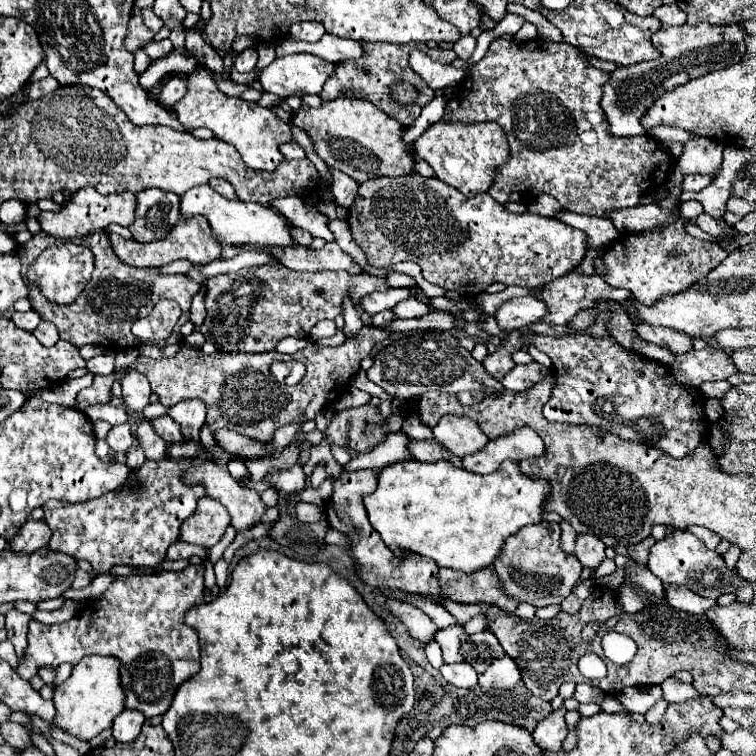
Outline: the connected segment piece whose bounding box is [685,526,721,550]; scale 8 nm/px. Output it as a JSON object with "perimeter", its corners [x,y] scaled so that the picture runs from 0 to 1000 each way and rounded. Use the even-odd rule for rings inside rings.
{"perimeter":[[[909,696],[906,698],[909,704],[914,704],[917,709],[922,709],[938,728],[946,728],[946,722],[954,717],[954,712],[948,712],[948,706],[943,706],[943,704],[938,704],[938,701],[933,701],[933,698],[927,698],[927,696]]]}

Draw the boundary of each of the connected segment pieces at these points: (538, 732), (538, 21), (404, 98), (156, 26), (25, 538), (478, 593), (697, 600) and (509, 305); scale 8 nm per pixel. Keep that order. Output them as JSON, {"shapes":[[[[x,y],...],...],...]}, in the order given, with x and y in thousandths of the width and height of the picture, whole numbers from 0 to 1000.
{"shapes":[[[[739,937],[710,958],[705,976],[718,992],[734,992],[734,995],[742,992],[742,981],[750,974],[750,958],[745,944],[747,944],[747,937]]],[[[671,5],[671,16],[687,19],[687,21],[692,21],[697,29],[708,32],[708,34],[713,37],[713,50],[721,50],[721,53],[729,53],[729,56],[745,56],[745,48],[742,48],[742,42],[739,42],[739,37],[734,37],[716,16],[700,13],[700,11],[694,11],[692,5]]],[[[520,111],[517,119],[528,138],[544,138],[552,130],[552,119],[544,111]]],[[[200,11],[189,13],[189,29],[192,29],[192,34],[194,34],[197,40],[202,40],[202,42],[210,42],[210,40],[213,40],[213,34],[216,34],[213,24],[208,24],[208,21],[202,19],[202,13],[200,13]]],[[[36,688],[22,709],[12,714],[12,728],[20,728],[25,733],[41,733],[52,725],[60,725],[65,720],[65,696],[60,696],[60,688]]],[[[583,751],[581,775],[591,791],[610,799],[644,796],[657,799],[671,810],[679,810],[684,804],[679,794],[671,794],[668,786],[663,786],[663,775],[657,775],[657,759],[652,759],[652,754],[647,751],[631,754],[626,759],[610,759],[602,754]]],[[[885,772],[880,775],[880,794],[885,802],[906,807],[911,812],[933,812],[938,804],[946,802],[946,794],[940,791],[930,791],[906,775],[885,775]]],[[[697,392],[697,394],[676,394],[665,399],[655,413],[655,423],[663,437],[673,439],[673,437],[697,434],[708,423],[718,421],[718,415],[721,415],[721,402],[713,394]]]]}

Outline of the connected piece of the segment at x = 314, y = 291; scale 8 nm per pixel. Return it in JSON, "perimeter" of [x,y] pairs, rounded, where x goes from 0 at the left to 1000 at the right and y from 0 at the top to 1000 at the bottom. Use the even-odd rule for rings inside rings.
{"perimeter":[[[372,349],[319,354],[316,360],[290,362],[271,373],[274,418],[266,439],[274,452],[295,466],[356,466],[377,444],[406,447],[422,423],[443,423],[454,415],[459,389],[464,389],[480,429],[488,431],[491,415],[478,407],[478,397],[507,384],[512,384],[509,368],[485,360],[472,365],[456,360],[388,360]]]}

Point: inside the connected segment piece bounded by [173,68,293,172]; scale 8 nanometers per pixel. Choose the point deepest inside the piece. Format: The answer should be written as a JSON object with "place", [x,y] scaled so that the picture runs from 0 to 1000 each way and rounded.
{"place":[339,175]}

